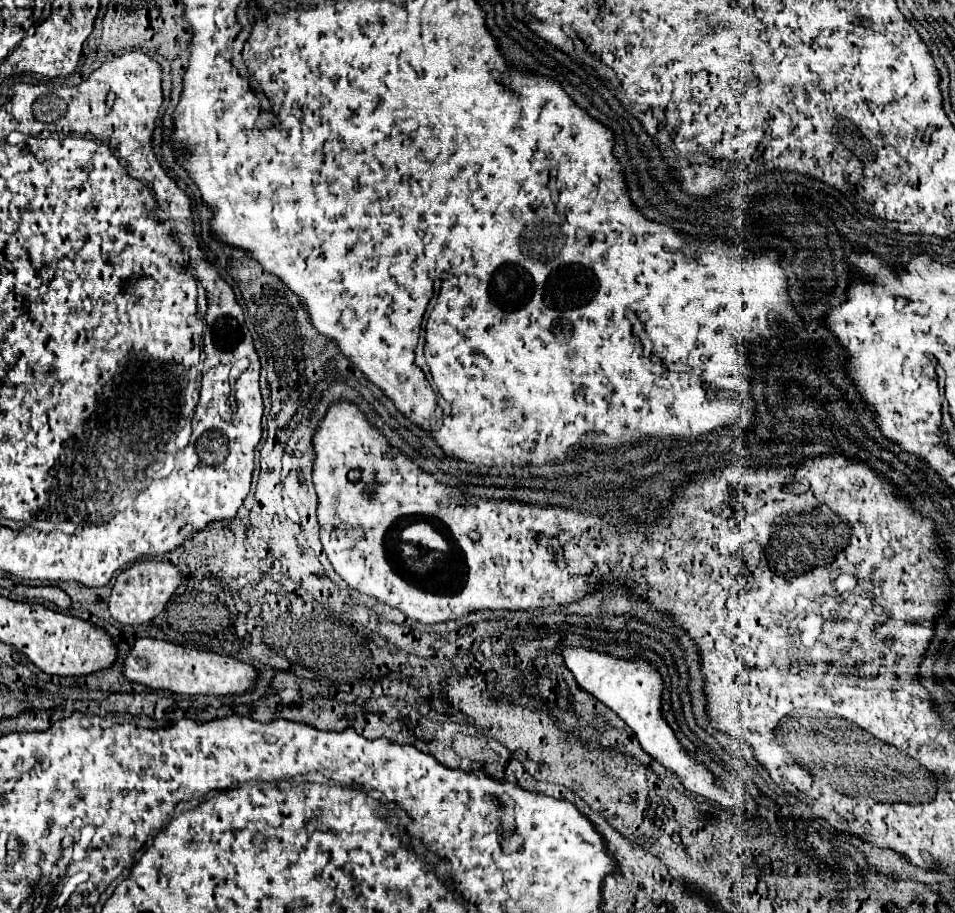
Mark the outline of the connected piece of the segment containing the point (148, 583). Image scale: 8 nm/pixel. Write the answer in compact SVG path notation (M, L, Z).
M141 560L135 562L131 568L123 570L115 578L111 602L109 602L109 612L119 624L145 624L153 620L167 604L167 600L173 596L173 592L181 584L181 574L173 564L165 564L159 560Z

